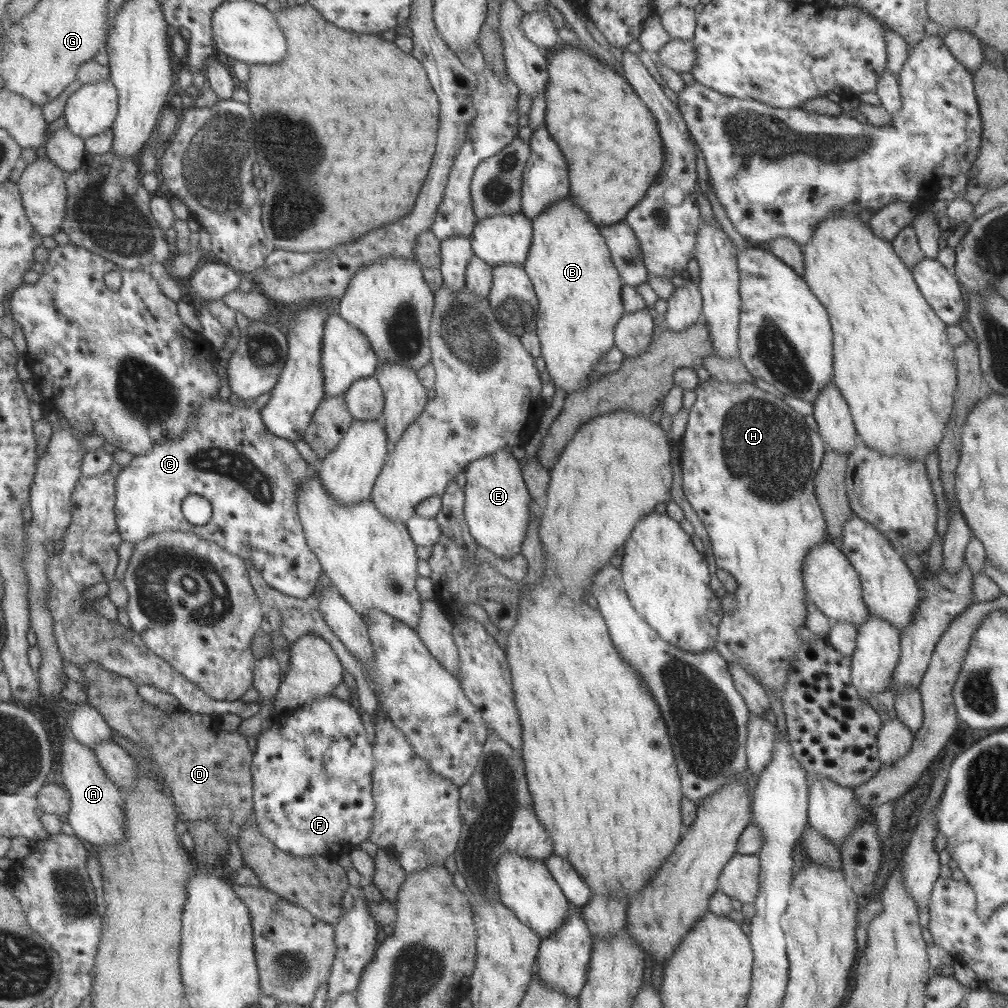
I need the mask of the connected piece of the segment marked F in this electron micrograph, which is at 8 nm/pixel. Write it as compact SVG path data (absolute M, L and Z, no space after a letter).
M326 693L323 696L315 698L313 701L297 707L285 716L275 717L272 725L267 729L261 730L256 736L256 746L252 752L250 762L251 780L252 780L252 816L256 822L259 832L267 838L275 848L287 852L293 856L321 855L329 856L331 854L341 854L343 846L355 846L361 844L367 839L372 827L372 814L374 811L374 802L371 792L371 775L374 765L372 755L372 743L368 739L366 730L361 723L359 714L348 700L337 699L337 697Z

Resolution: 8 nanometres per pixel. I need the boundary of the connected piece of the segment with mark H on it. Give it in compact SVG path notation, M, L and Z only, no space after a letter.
M709 378L707 381L699 382L694 388L696 399L689 407L686 427L683 437L679 440L679 458L681 458L681 490L689 506L695 511L697 518L702 522L712 548L714 562L719 569L725 570L735 579L736 589L730 593L734 600L734 609L727 611L721 617L718 624L718 635L714 651L723 657L728 664L738 664L744 668L761 685L768 696L782 696L787 680L787 669L790 668L791 659L796 656L802 640L798 635L798 628L804 626L807 611L805 611L805 587L801 580L803 571L803 560L808 556L810 550L821 544L828 538L825 534L826 522L818 506L814 493L814 477L821 467L825 453L825 443L819 437L817 431L807 427L804 416L793 411L779 398L778 394L767 393L760 390L750 382L723 383Z

